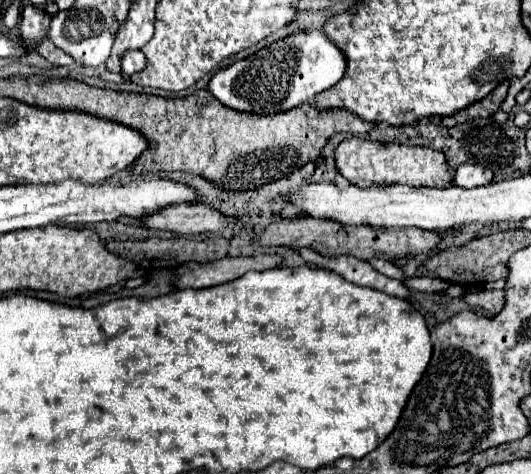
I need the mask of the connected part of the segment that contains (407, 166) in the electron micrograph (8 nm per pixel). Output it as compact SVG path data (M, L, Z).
M347 138L335 150L335 160L341 176L345 176L353 186L429 186L429 188L449 188L453 184L453 174L443 152L423 146L401 146L401 144L379 144L361 138Z

